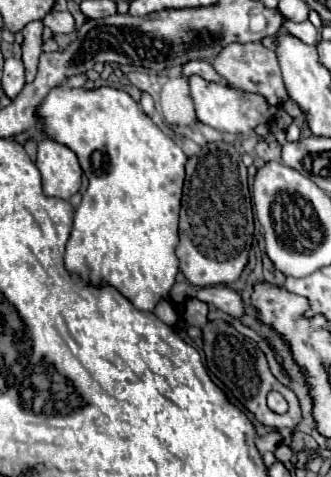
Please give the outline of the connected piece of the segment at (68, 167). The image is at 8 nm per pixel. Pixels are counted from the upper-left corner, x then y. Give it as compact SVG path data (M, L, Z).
M41 140L37 146L37 168L43 180L43 192L49 198L69 200L81 188L83 170L77 154L57 140Z

